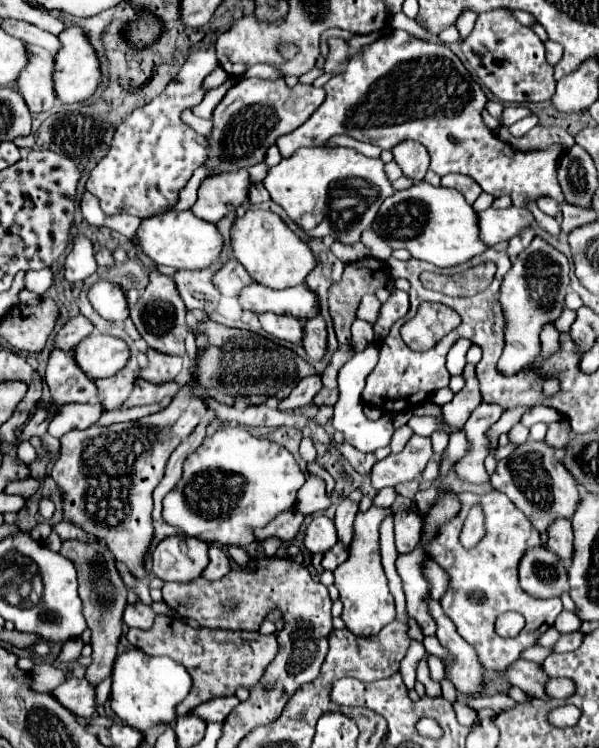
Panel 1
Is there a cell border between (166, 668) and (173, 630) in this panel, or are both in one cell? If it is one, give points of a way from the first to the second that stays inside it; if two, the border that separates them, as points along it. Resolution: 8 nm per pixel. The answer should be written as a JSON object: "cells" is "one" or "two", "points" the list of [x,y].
{"cells":"two","points":[[135,648],[141,649],[146,655],[171,657],[188,670],[193,683],[186,698],[176,708],[176,713],[179,717]]}

